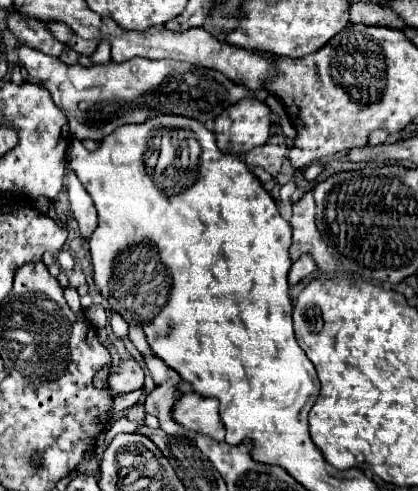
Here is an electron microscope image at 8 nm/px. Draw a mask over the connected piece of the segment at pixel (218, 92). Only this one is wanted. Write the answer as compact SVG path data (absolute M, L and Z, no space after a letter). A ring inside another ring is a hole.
M22 46L20 52L20 70L26 82L40 84L50 90L52 100L68 118L70 132L76 140L96 140L100 142L104 136L112 134L118 126L126 124L142 124L158 114L176 114L194 118L206 126L212 126L214 118L246 96L262 98L266 92L248 92L244 86L234 84L224 74L208 68L200 68L188 62L176 60L148 60L148 58L132 58L128 62L116 64L72 64L66 66L58 58L46 56L38 50ZM98 88L98 94L90 90Z

